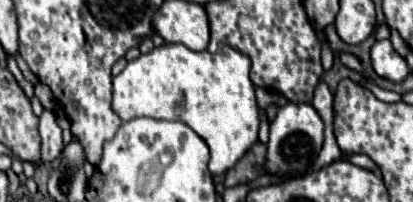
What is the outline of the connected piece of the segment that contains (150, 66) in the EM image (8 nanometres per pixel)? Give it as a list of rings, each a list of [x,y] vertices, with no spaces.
[[[165,44],[127,62],[125,70],[113,78],[113,112],[123,122],[147,116],[187,124],[211,150],[209,172],[221,176],[257,144],[261,110],[249,70],[249,56],[231,46],[221,46],[215,54],[209,54],[207,50],[191,52],[183,44]]]

